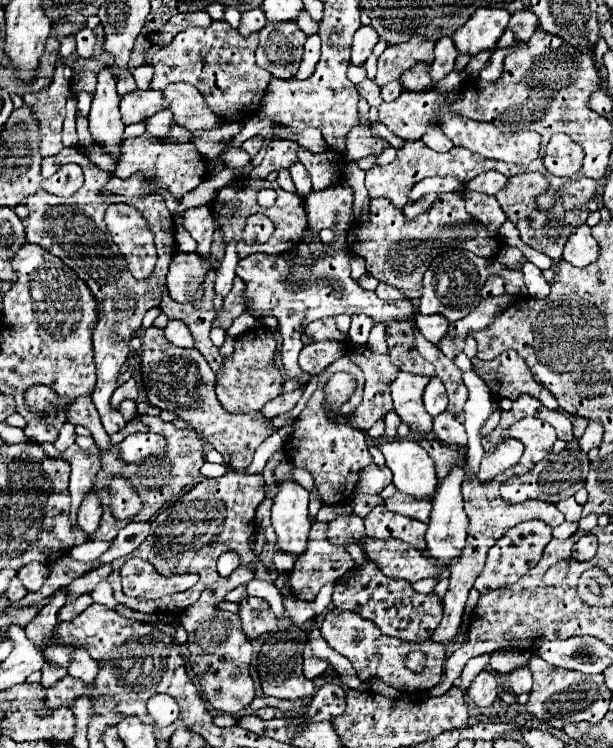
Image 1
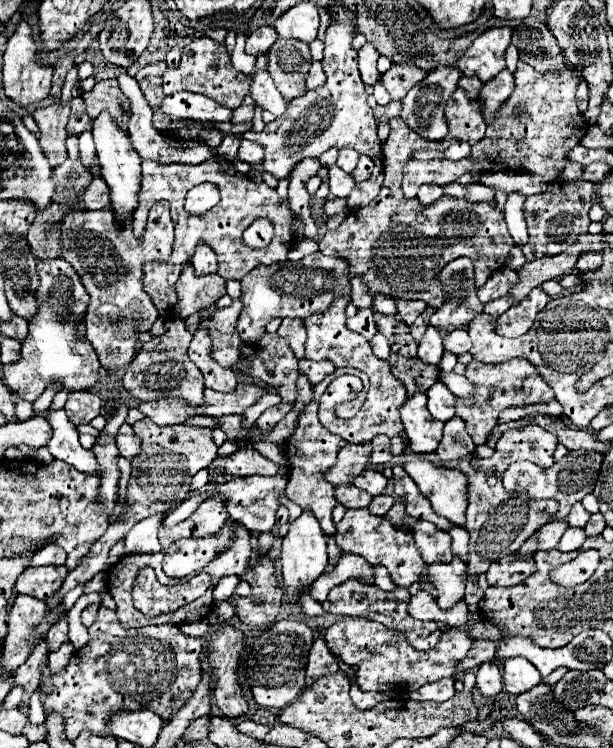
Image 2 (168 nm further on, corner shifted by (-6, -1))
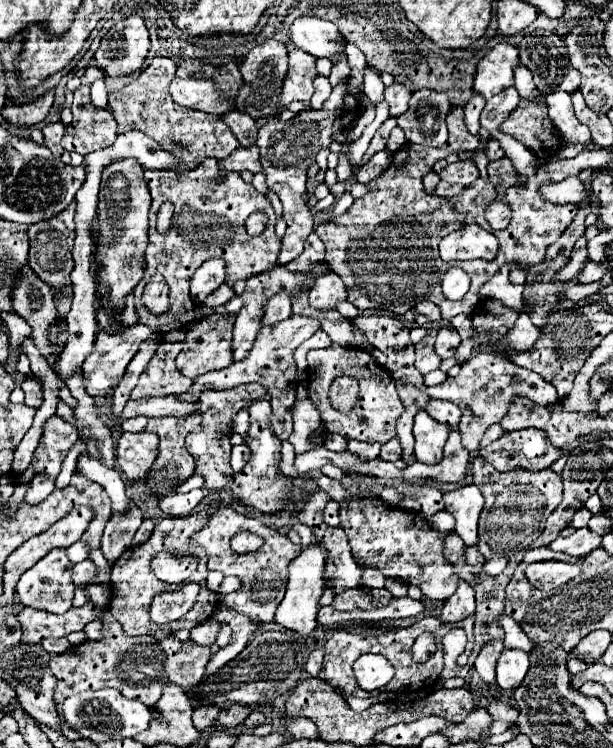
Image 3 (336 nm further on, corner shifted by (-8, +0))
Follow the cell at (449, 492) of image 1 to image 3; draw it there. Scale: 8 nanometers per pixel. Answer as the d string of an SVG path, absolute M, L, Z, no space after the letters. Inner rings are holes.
M460 581L456 587L456 593L452 597L448 597L442 605L442 621L462 621L468 615L472 615L476 611L476 603L474 603L474 591L472 585L468 581Z

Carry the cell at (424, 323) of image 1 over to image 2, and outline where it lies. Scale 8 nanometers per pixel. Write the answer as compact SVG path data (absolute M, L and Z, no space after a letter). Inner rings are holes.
M428 326L426 334L418 342L418 358L426 364L438 366L442 360L442 352L444 352L444 346L442 346L440 332L434 326Z

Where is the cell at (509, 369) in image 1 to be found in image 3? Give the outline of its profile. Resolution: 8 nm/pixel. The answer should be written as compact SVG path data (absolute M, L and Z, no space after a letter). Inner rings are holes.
M490 353L474 355L462 365L458 377L448 377L442 385L428 387L426 393L434 399L448 399L462 409L462 421L458 429L462 433L462 445L468 451L478 449L482 433L506 415L514 396L525 396L541 406L552 405L558 399L556 387L552 387L552 383L548 383L534 371L526 371L524 367L518 367L512 361Z

